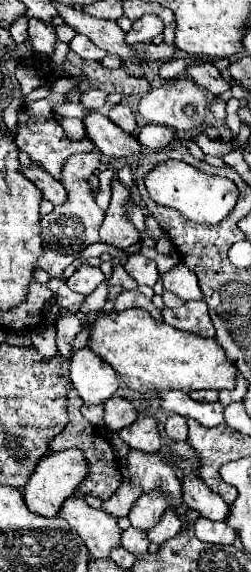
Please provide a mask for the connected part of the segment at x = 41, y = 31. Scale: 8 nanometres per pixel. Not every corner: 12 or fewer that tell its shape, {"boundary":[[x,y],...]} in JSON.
{"boundary":[[29,18],[29,38],[43,58],[51,58],[53,24]]}

